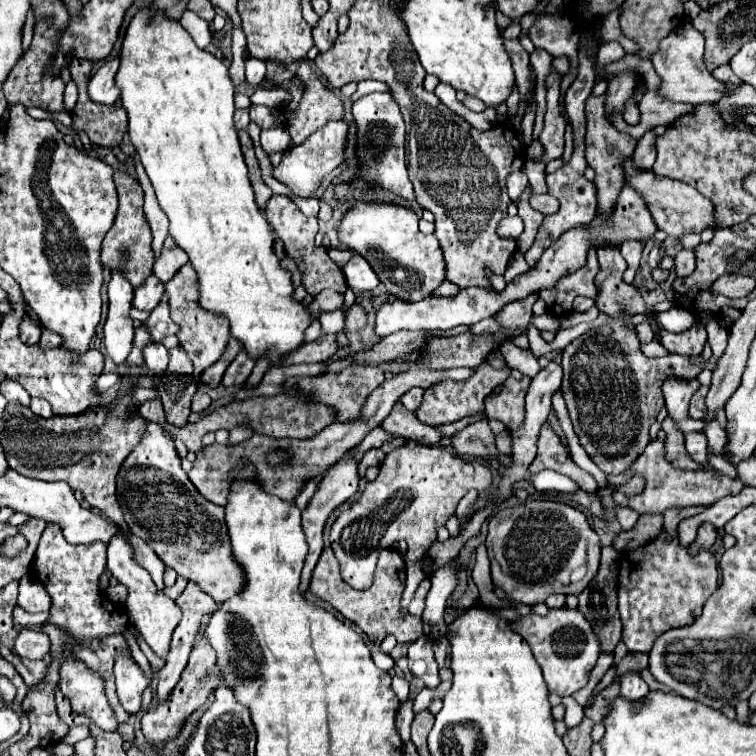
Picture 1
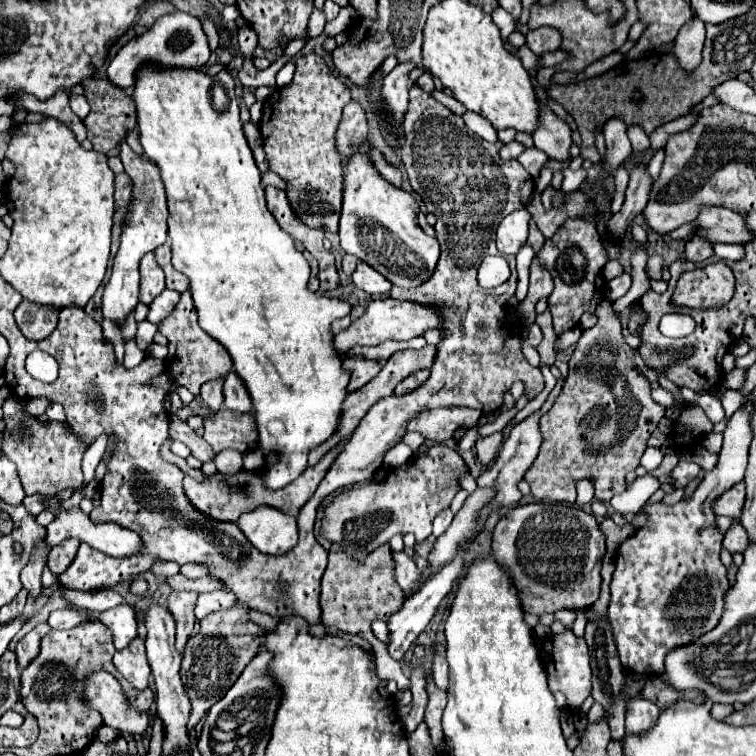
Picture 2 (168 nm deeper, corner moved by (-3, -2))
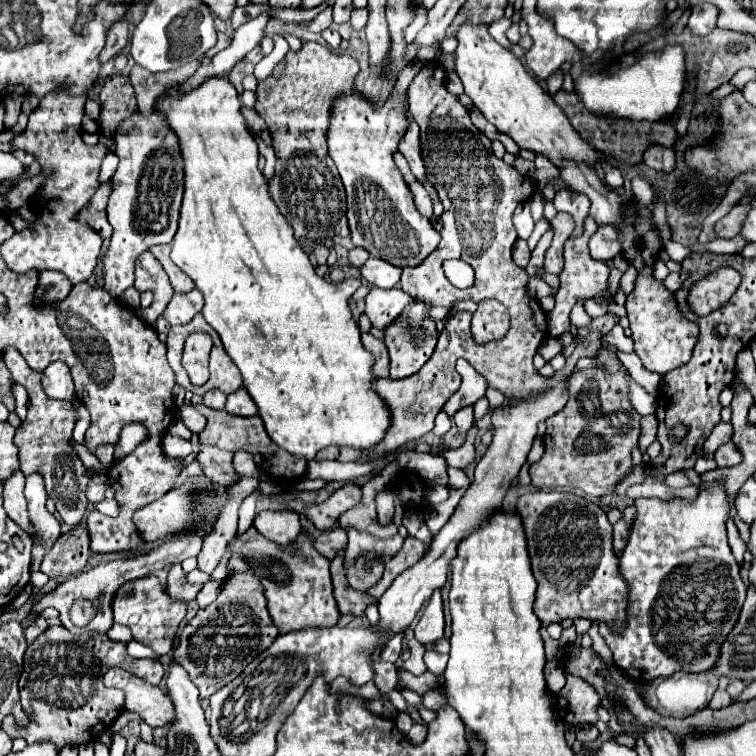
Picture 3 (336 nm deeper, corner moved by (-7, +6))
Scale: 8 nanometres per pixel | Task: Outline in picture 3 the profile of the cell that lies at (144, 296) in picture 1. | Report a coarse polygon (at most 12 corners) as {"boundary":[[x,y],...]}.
{"boundary":[[193,288],[173,294],[163,318],[187,324],[203,308],[203,294]]}

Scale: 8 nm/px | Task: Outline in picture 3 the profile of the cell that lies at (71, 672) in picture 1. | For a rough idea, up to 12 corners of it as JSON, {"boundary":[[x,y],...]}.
{"boundary":[[109,668],[105,686],[125,694],[125,710],[151,728],[175,720],[171,700],[157,686],[123,668]]}

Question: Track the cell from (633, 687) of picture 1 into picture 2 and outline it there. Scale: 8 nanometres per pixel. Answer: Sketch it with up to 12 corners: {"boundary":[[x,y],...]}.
{"boundary":[[629,700],[627,734],[655,726],[659,708],[649,700]]}

